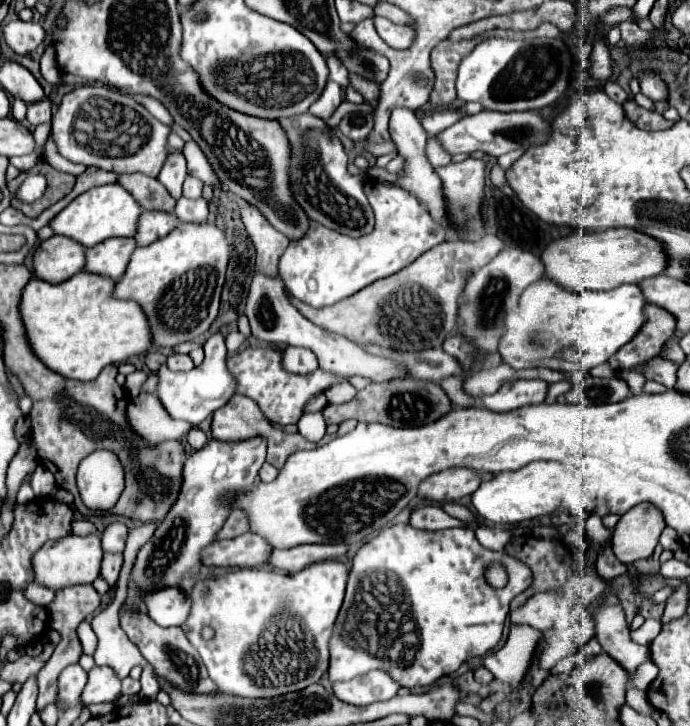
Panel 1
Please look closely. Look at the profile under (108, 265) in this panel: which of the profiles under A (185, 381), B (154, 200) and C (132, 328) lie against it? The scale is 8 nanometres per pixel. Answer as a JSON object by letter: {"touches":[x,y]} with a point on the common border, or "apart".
{"A":"apart","B":"apart","C":{"touches":[100,274]}}

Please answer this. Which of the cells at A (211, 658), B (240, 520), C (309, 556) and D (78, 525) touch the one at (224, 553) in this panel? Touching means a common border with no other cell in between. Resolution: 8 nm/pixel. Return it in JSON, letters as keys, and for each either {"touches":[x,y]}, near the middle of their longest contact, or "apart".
{"A":{"touches":[243,567]},"B":{"touches":[234,536]},"C":{"touches":[269,557]},"D":"apart"}

